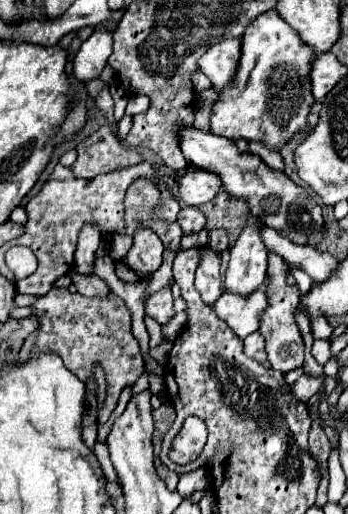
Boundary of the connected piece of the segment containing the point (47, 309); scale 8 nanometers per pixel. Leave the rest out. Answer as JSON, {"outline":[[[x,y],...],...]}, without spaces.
{"outline":[[[52,287],[34,303],[34,315],[40,319],[40,335],[36,339],[34,351],[58,353],[64,365],[82,381],[92,377],[92,363],[100,361],[106,373],[106,401],[98,411],[98,423],[106,423],[110,413],[118,403],[118,395],[126,385],[132,385],[144,373],[144,359],[140,355],[138,341],[130,331],[130,311],[126,303],[114,295],[86,297],[80,293],[70,293],[68,289]]]}

